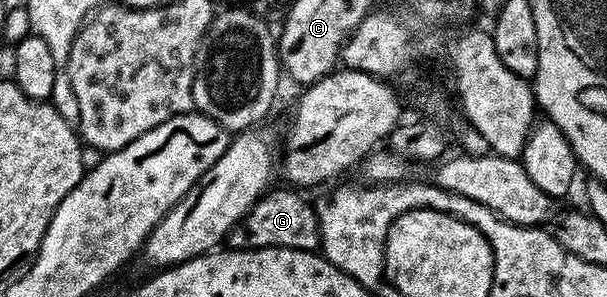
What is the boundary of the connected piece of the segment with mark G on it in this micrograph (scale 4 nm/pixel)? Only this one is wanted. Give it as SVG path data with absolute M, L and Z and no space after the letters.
M270 187L269 191L251 206L251 210L243 214L243 218L235 222L227 237L230 249L238 252L264 248L290 248L304 252L317 252L320 249L321 231L314 201L309 201L305 197L308 195L302 194L296 187L284 187Z

